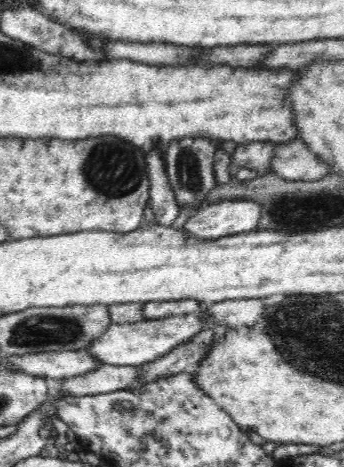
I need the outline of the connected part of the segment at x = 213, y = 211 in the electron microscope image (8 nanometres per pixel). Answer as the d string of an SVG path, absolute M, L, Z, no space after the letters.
M251 199L224 200L204 205L188 219L184 230L205 240L241 234L258 228L261 211L261 205Z

